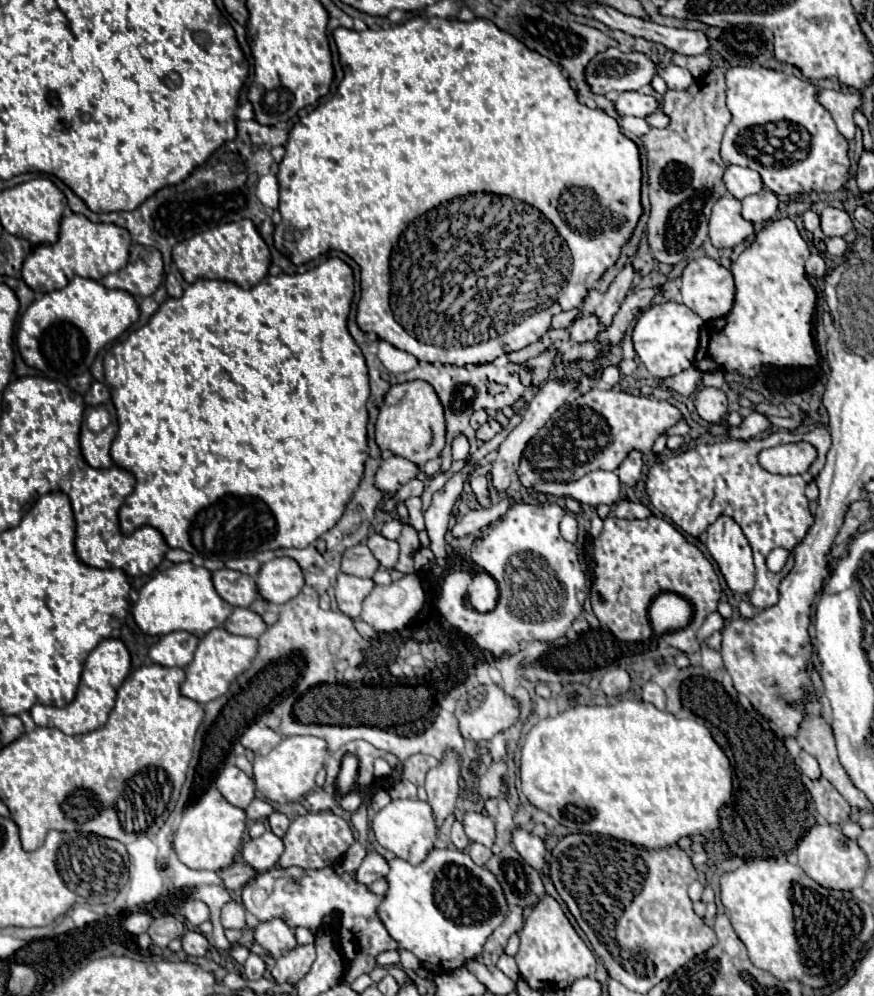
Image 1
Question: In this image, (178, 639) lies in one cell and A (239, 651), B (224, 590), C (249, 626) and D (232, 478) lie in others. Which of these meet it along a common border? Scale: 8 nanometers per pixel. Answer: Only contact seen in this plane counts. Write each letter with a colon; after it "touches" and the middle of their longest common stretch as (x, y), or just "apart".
A: touches (193, 653)
B: apart
C: apart
D: apart

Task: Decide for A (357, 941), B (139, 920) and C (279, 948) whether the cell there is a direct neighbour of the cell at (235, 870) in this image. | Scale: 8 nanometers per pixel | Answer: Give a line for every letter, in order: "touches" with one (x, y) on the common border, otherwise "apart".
A: touches (248, 880)
B: apart
C: apart

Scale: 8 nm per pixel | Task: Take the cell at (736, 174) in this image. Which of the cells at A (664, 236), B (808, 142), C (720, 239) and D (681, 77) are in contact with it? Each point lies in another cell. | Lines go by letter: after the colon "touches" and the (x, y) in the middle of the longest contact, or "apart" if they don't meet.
A: touches (723, 181)
B: touches (749, 168)
C: touches (734, 196)
D: apart

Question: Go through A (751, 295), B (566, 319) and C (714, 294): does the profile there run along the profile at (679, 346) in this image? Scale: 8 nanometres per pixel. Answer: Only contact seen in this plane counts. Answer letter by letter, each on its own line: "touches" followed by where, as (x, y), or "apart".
A: touches (698, 344)
B: apart
C: touches (694, 312)

